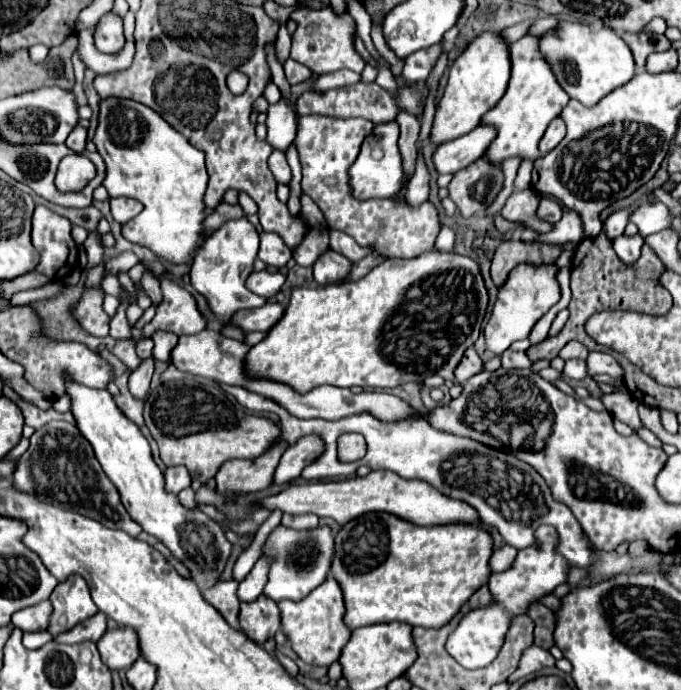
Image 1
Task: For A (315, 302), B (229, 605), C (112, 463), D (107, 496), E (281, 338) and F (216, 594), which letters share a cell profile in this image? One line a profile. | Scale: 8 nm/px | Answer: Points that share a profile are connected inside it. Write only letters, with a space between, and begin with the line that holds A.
A E
B F
C
D

